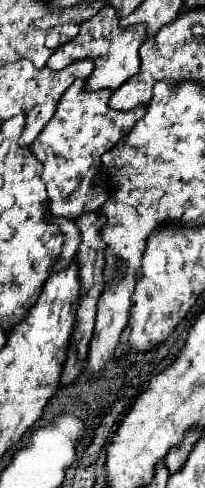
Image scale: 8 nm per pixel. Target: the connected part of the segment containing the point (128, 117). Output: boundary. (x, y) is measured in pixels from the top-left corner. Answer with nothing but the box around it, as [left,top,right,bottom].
[31,80,145,220]

